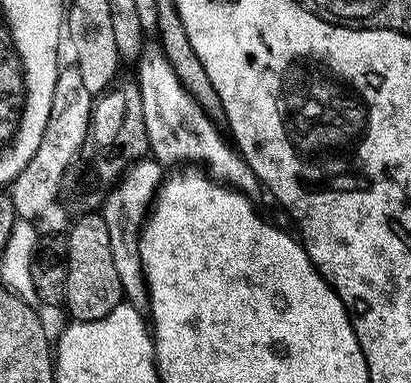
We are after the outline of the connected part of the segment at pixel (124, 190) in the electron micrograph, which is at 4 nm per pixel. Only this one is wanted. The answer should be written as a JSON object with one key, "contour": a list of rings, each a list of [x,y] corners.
{"contour":[[[152,157],[138,159],[132,163],[125,174],[114,183],[105,202],[99,208],[99,214],[107,225],[107,234],[111,237],[111,258],[115,260],[115,273],[119,273],[119,285],[124,298],[134,307],[141,309],[146,306],[149,291],[145,288],[145,274],[139,257],[139,237],[141,226],[145,224],[145,216],[163,182],[162,164]]]}

